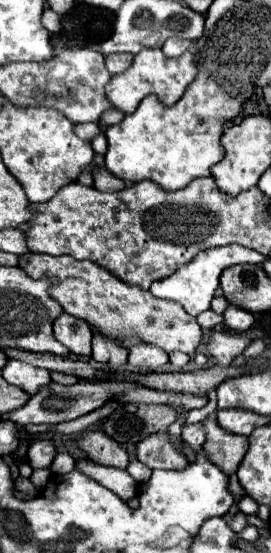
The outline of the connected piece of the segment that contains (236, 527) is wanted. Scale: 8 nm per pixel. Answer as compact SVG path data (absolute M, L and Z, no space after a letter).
M242 512L226 514L226 516L224 516L224 520L228 522L228 526L230 526L234 532L240 532L240 530L244 530L244 528L248 526L248 520L246 520L246 516L244 516Z

